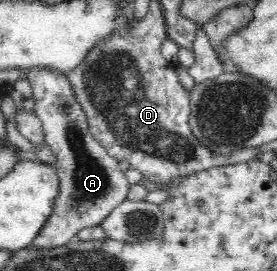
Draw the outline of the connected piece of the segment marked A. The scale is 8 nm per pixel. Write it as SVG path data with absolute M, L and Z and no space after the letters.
M34 67L28 71L27 78L33 89L35 114L42 122L45 143L57 157L54 166L59 177L59 194L48 221L28 247L48 251L68 245L84 228L101 225L120 203L128 200L131 185L125 172L120 170L120 162L89 131L88 116L76 100L70 78L49 67Z

